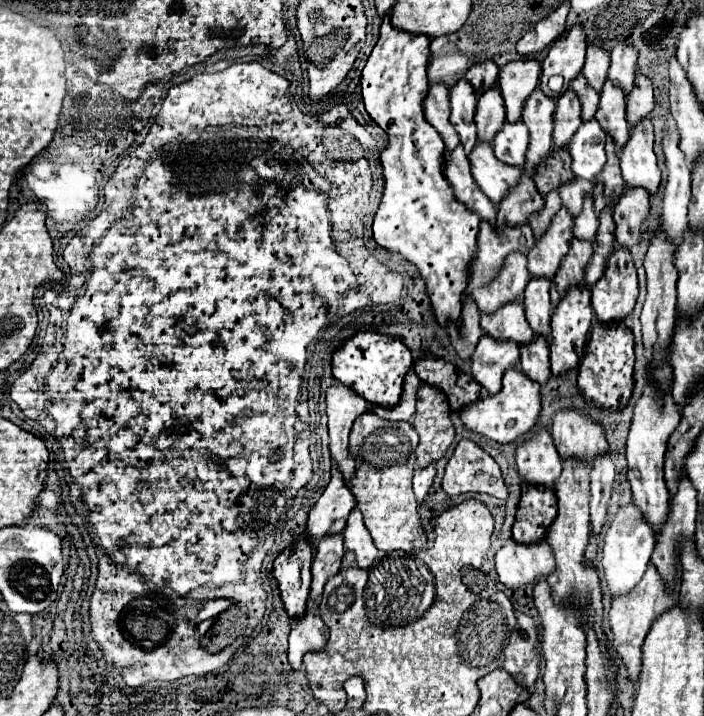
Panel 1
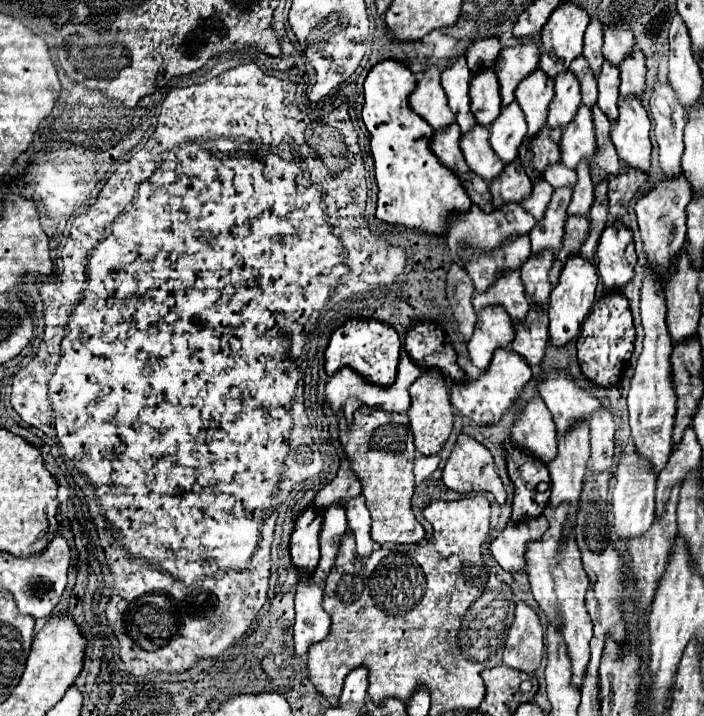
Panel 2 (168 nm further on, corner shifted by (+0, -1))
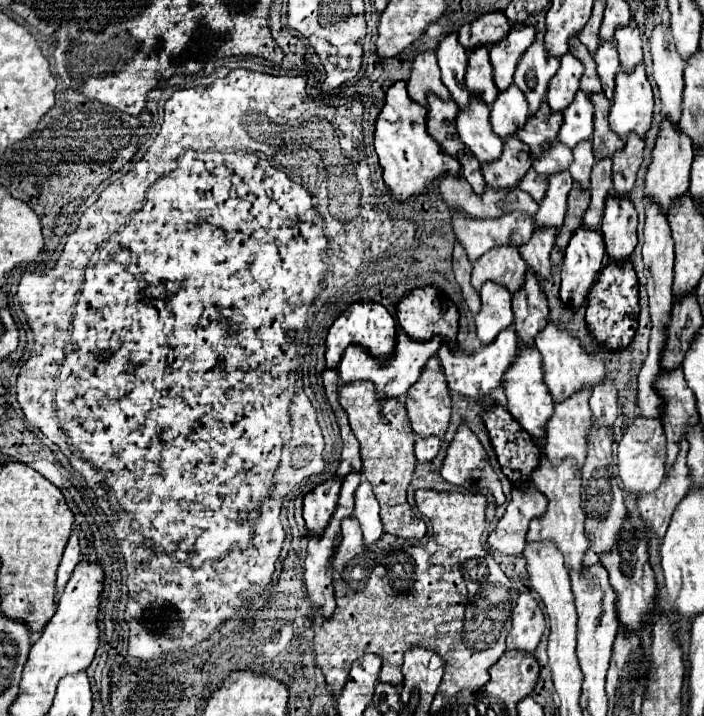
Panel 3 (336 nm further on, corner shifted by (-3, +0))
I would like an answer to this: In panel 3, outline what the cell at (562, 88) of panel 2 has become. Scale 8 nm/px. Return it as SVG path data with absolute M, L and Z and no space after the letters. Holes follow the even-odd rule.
M564 55L560 63L558 73L552 77L552 83L548 83L546 101L552 111L564 111L572 103L580 89L580 77L584 71L584 65L574 55Z

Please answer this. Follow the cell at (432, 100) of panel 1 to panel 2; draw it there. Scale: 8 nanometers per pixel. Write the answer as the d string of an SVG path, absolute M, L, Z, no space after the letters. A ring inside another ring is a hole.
M431 66L423 72L423 78L417 82L417 88L413 90L413 94L409 96L409 104L411 108L429 122L431 128L445 130L449 128L449 124L455 122L455 116L451 112L451 108L447 106L447 96L445 90L439 84L439 68Z

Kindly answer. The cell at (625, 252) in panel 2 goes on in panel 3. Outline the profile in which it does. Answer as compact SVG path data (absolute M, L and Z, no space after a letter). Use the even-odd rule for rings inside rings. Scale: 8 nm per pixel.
M610 195L606 199L604 207L604 217L602 217L602 235L606 243L606 253L612 261L626 261L636 243L636 225L638 225L638 215L628 197L616 199L616 195Z

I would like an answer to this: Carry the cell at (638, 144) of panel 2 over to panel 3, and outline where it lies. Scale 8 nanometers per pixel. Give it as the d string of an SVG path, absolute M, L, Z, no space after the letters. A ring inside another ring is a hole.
M644 63L632 71L620 69L610 107L610 129L620 135L620 139L626 139L628 133L644 137L652 123L652 107L654 93L650 81L646 79Z

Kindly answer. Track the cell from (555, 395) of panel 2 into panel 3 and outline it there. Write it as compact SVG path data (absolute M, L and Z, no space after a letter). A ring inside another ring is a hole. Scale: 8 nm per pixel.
M548 321L548 327L544 327L544 331L540 331L540 335L536 335L536 349L542 355L544 383L548 385L548 391L554 397L554 401L564 401L572 393L580 391L584 385L594 387L596 383L600 383L600 379L606 373L606 369L604 369L604 353L600 349L588 353L582 347L580 339L574 337L572 333L568 333L558 323Z

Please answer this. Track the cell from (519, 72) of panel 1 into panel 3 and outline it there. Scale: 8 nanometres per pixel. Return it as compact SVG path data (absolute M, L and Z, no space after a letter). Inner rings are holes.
M512 25L510 33L504 39L490 45L494 81L500 91L504 91L508 85L512 85L512 75L516 71L516 63L522 57L522 53L526 51L526 47L532 45L534 35L536 35L536 29L532 25Z

